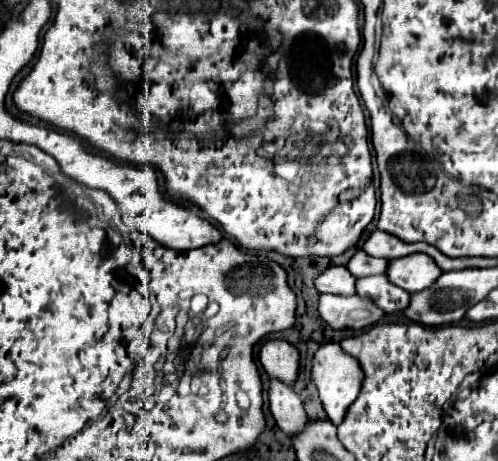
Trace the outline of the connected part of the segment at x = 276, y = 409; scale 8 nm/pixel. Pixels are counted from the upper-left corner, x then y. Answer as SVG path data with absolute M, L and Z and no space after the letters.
M271 380L269 390L269 402L271 402L271 414L283 434L289 438L297 436L305 430L305 424L309 422L309 416L305 414L301 398L293 392L293 388L281 384L279 380Z

